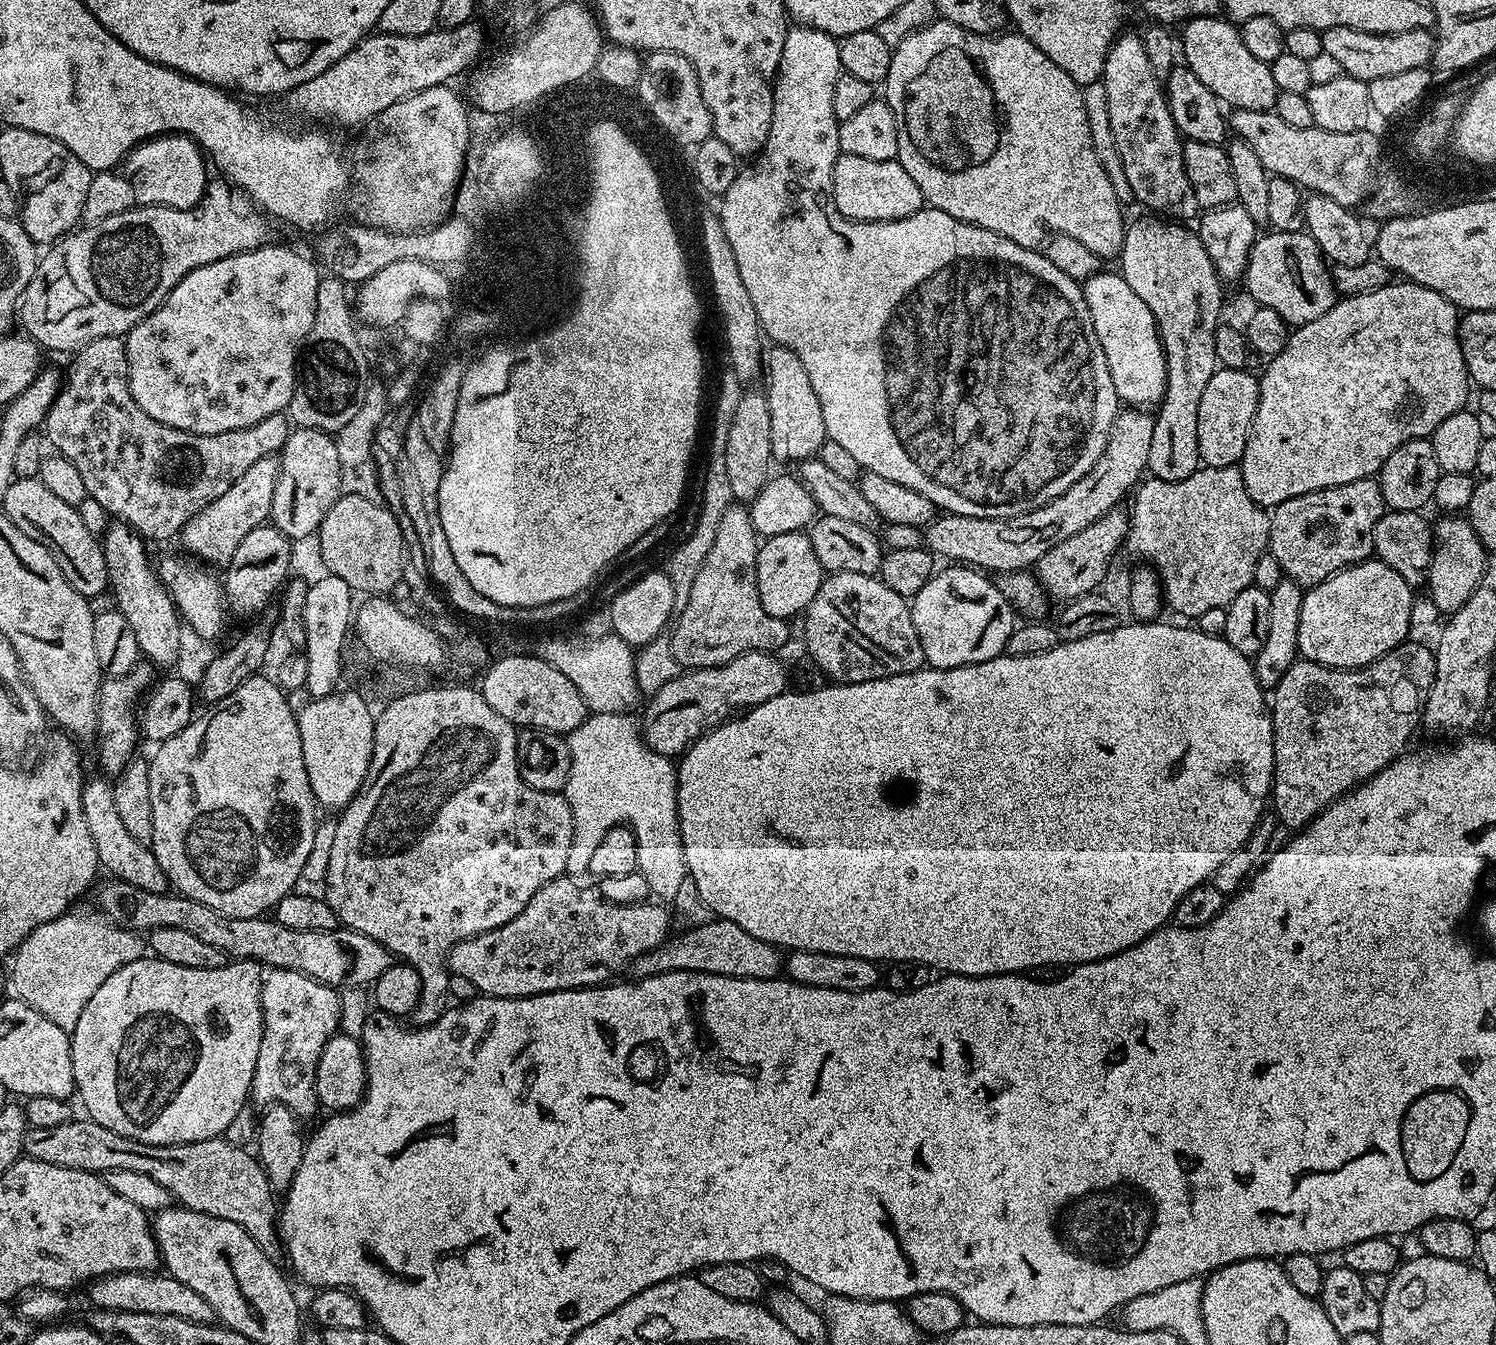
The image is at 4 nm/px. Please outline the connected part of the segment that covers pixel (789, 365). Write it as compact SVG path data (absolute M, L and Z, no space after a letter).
M772 346L764 353L763 367L768 372L768 388L766 395L770 406L770 442L772 455L778 461L811 460L820 451L828 435L826 422L822 422L822 406L818 402L818 394L814 394L814 385L810 382L810 374L806 374L806 366L802 366L802 358L789 348Z

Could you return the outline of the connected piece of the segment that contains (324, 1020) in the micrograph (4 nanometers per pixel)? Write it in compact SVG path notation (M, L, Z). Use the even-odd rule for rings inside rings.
M287 968L271 969L261 981L260 987L260 1005L263 1012L263 1036L261 1045L259 1046L258 1062L254 1070L254 1078L252 1079L252 1091L250 1093L253 1101L257 1100L260 1106L267 1106L270 1104L281 1104L286 1106L298 1118L305 1118L312 1111L317 1111L318 1105L316 1103L316 1070L318 1068L318 1058L321 1057L321 1052L325 1048L326 1042L337 1033L340 1023L341 1014L341 995L337 989L332 988L331 985L321 984L319 980L313 979L312 976L304 975L298 971L290 971Z

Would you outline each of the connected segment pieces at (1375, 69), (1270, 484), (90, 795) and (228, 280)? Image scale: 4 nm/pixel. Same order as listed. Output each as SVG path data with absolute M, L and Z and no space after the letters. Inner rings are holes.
M1334 26L1323 29L1320 41L1324 47L1323 55L1337 60L1341 73L1365 82L1386 78L1386 74L1402 74L1402 70L1428 68L1436 50L1436 37L1427 28L1416 28L1402 34L1370 34L1350 26Z
M1390 282L1373 292L1345 296L1337 299L1336 303L1326 314L1297 327L1289 335L1284 349L1267 361L1266 367L1259 377L1260 401L1254 414L1254 422L1250 426L1250 434L1246 442L1246 450L1239 462L1242 482L1246 482L1246 494L1254 498L1254 502L1265 510L1277 508L1290 498L1298 498L1298 494L1310 494L1323 488L1342 486L1346 482L1358 482L1375 477L1380 468L1402 446L1411 440L1423 440L1431 437L1433 430L1450 414L1461 411L1462 404L1456 399L1470 388L1468 367L1460 349L1460 317L1455 304L1452 304L1438 290L1430 290L1421 284L1411 282Z
M85 779L80 790L82 810L86 830L90 830L90 838L94 838L94 850L98 850L98 862L103 871L108 871L109 877L115 878L121 884L129 884L143 892L167 892L170 885L168 876L158 866L158 858L149 845L137 842L121 821L118 810L114 807L114 794L109 781Z
M269 242L263 248L203 264L186 274L162 306L126 334L128 381L134 402L150 418L194 434L222 434L284 412L292 401L298 361L314 326L318 282L322 278L317 268L302 253Z

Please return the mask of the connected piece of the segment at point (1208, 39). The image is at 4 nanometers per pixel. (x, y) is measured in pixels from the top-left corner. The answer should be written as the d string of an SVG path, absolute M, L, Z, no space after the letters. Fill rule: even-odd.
M1192 16L1189 21L1184 28L1183 63L1202 78L1205 86L1210 86L1221 105L1242 110L1275 109L1277 90L1272 69L1242 46L1239 27L1220 16Z

